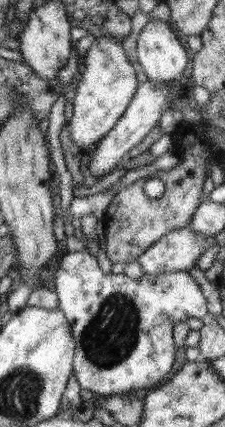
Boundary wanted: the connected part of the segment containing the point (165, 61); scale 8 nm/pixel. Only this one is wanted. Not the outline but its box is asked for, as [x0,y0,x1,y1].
[138,20,191,87]

